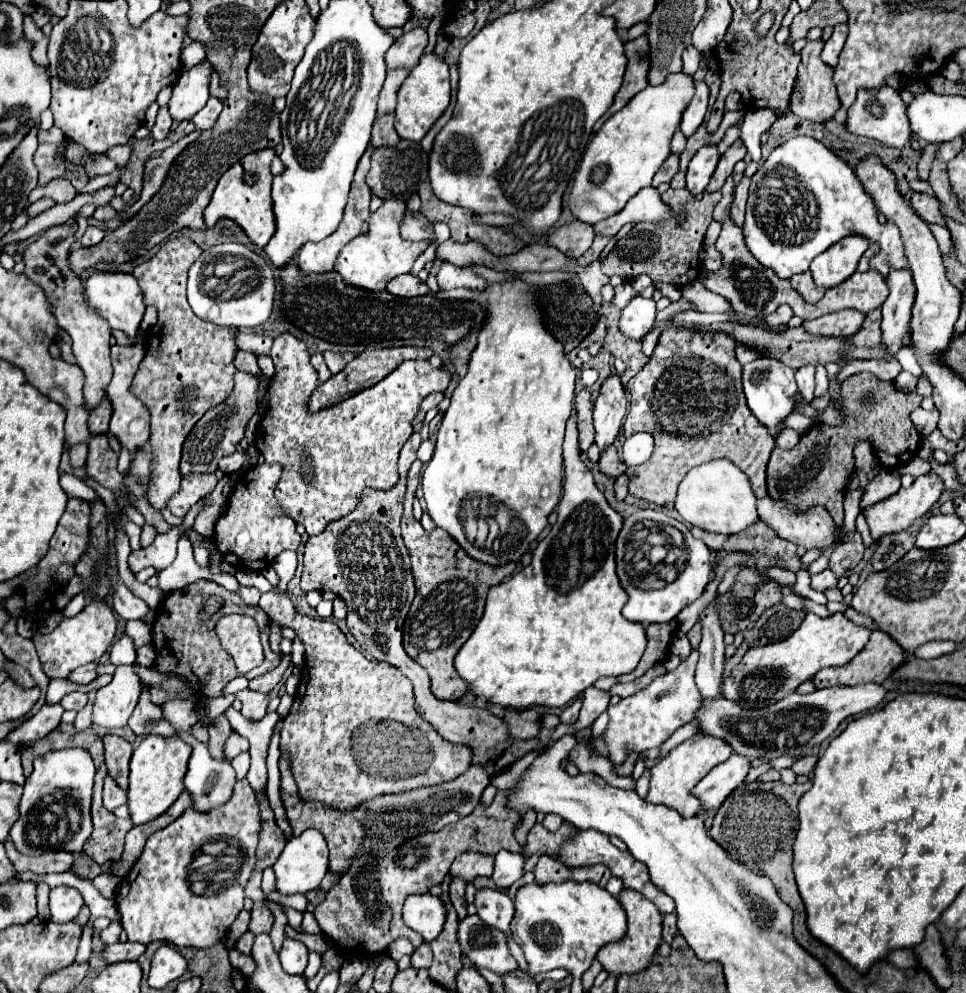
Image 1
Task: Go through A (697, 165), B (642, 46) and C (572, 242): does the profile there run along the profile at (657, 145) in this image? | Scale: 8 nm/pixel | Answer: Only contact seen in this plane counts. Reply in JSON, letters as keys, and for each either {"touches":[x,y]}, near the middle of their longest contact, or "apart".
{"A":"apart","B":{"touches":[629,100]},"C":{"touches":[584,221]}}

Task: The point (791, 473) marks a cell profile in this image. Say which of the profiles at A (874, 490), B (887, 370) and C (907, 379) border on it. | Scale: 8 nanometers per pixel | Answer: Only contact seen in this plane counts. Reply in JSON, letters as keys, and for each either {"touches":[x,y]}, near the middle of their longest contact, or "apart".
{"A":{"touches":[888,467]},"B":{"touches":[871,373]},"C":{"touches":[901,389]}}

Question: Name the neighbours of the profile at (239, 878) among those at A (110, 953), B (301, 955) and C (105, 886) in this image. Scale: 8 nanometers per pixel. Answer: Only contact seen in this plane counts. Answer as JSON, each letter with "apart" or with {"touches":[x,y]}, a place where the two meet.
{"A":{"touches":[137,941]},"B":"apart","C":{"touches":[118,888]}}

